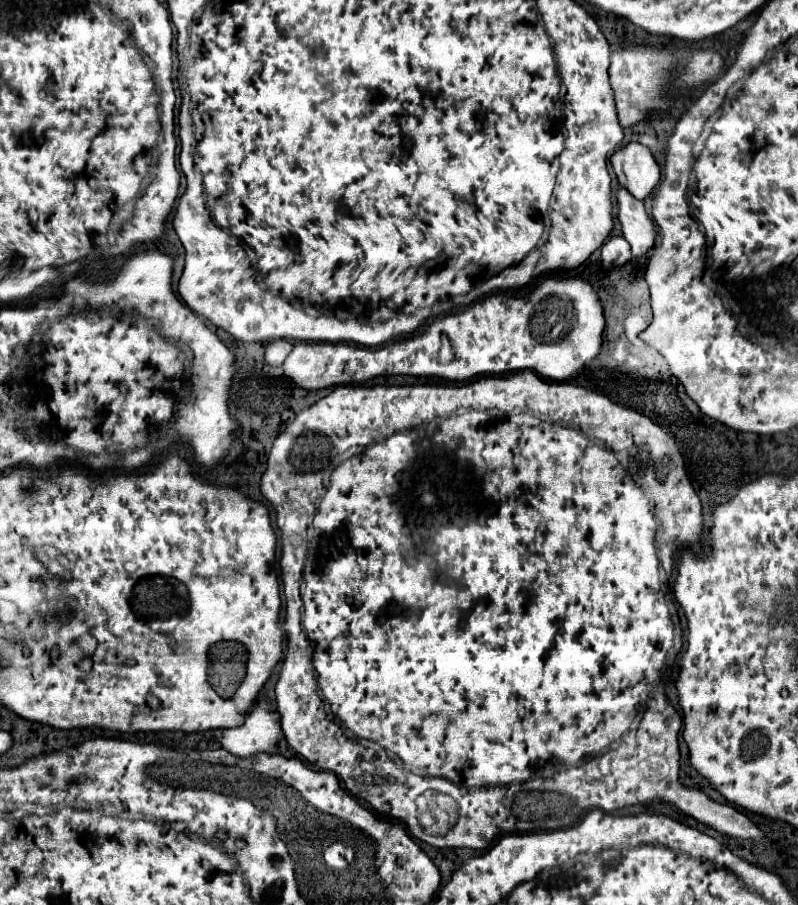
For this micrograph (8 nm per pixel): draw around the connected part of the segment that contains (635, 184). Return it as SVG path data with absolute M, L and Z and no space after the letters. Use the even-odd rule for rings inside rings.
M636 141L620 147L610 157L610 165L620 185L626 187L636 199L650 195L660 181L660 167L656 165L650 149Z

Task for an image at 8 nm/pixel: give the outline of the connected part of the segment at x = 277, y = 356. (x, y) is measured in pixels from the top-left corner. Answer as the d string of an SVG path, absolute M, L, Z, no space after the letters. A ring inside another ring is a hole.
M274 339L266 345L264 351L264 361L272 367L280 367L284 363L284 359L288 357L288 353L292 351L292 343L284 341L284 339Z

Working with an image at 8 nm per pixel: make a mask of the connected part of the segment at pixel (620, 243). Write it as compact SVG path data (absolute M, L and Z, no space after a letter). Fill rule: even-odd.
M610 237L604 245L602 245L602 267L604 269L612 269L612 267L620 267L626 261L630 261L630 245L624 237Z

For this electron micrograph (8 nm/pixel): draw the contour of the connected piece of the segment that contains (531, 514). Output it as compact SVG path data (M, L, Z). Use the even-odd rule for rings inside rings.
M518 371L511 373L510 376L494 376L502 378L488 378L482 377L480 380L476 380L466 385L455 385L451 382L431 382L434 379L424 377L412 377L412 376L389 376L389 378L380 377L373 380L371 385L384 384L384 385L404 385L404 387L350 387L350 385L344 385L344 387L336 387L330 395L326 395L324 399L320 399L316 405L312 405L310 409L302 411L294 421L292 425L288 425L288 429L274 441L272 445L272 451L268 455L268 469L266 473L262 475L262 483L260 483L260 489L262 489L262 495L272 503L272 507L276 509L276 521L278 521L278 527L282 531L282 559L280 559L280 577L284 581L284 595L286 595L286 617L284 617L284 631L286 631L285 647L282 650L283 659L282 666L279 672L278 683L276 683L276 703L278 703L278 713L280 713L280 723L282 723L282 731L284 731L284 737L288 741L288 745L300 753L310 765L314 765L316 769L320 771L332 771L336 773L346 789L358 797L360 801L366 801L378 815L386 815L390 819L396 819L400 823L404 823L408 829L410 829L410 835L412 837L420 837L420 841L426 841L428 845L434 845L434 847L468 847L468 849L486 849L492 839L496 835L504 835L504 833L526 833L526 831L548 831L548 829L562 829L562 827L568 827L568 825L574 825L576 821L572 819L578 819L582 817L588 809L596 807L596 809L602 809L602 811L616 811L616 809L622 809L626 805L636 805L636 803L644 803L648 799L654 799L654 797L660 797L664 801L670 801L674 803L678 809L682 809L686 815L694 817L696 821L704 823L704 825L710 825L712 829L724 833L724 835L730 835L730 837L738 837L738 839L750 839L750 841L764 841L764 833L744 815L740 813L738 809L730 807L730 805L722 805L722 803L716 803L712 799L708 799L702 791L694 791L694 789L688 789L684 787L680 781L678 781L678 773L680 773L680 753L678 753L678 733L682 729L682 716L676 713L676 709L671 706L664 692L664 684L661 683L656 685L653 689L663 689L662 691L655 691L652 693L652 698L648 699L650 691L652 691L652 685L654 681L658 679L660 675L660 669L662 669L662 661L666 657L666 651L672 647L672 621L670 621L670 615L668 615L668 607L664 603L664 597L660 597L660 572L673 572L674 571L674 555L684 549L684 547L690 547L692 551L700 551L698 547L698 539L700 539L700 531L702 531L702 519L700 519L700 509L698 509L698 495L688 475L686 475L686 467L684 467L684 459L674 443L672 437L668 437L656 423L652 423L648 417L632 411L632 409L626 409L626 407L620 407L616 403L612 403L608 397L600 395L600 393L594 393L594 391L588 391L588 388L584 388L574 382L568 381L553 381L549 379L543 379L538 377L533 371ZM394 433L402 433L398 441L388 441L386 437L394 435ZM328 475L330 482L327 485L327 489L324 493L324 481L328 481ZM316 513L309 527L314 526L314 537L310 539L308 543L308 557L306 557L306 563L304 563L304 547L302 547L302 541L304 541L304 535L306 535L306 529L308 529L308 523L312 519L312 515ZM642 713L644 715L640 719L636 719L636 729L628 731L632 719ZM426 789L436 789L436 791L442 791L442 793L448 793L452 795L458 803L460 803L460 819L456 823L456 827L452 831L448 831L446 835L440 835L440 837L434 837L434 835L428 835L420 829L418 821L416 821L416 805L414 805L414 799L426 791Z

